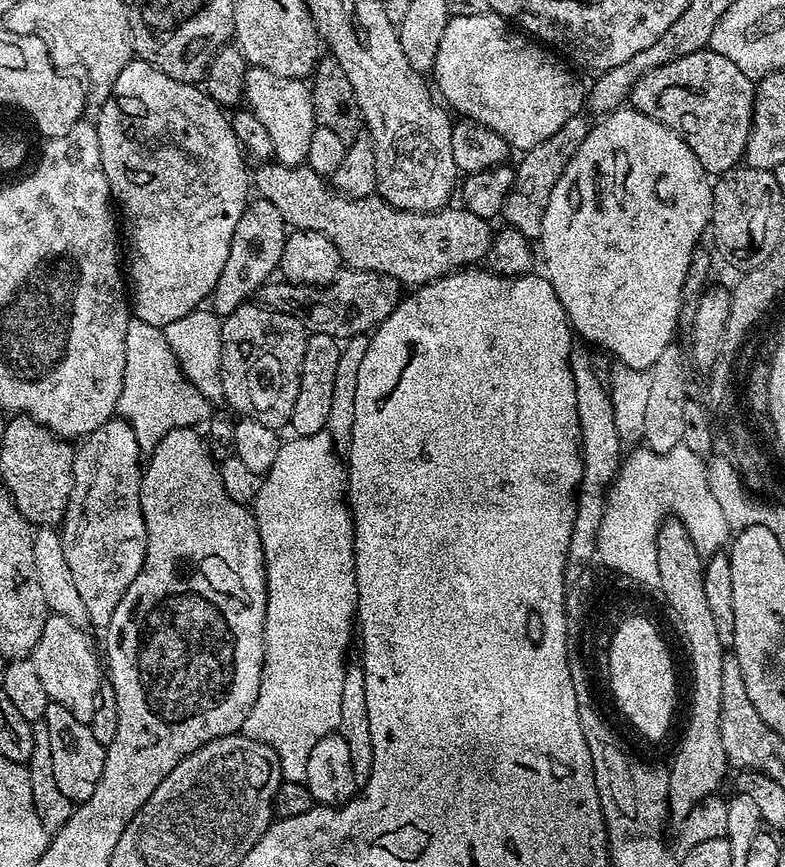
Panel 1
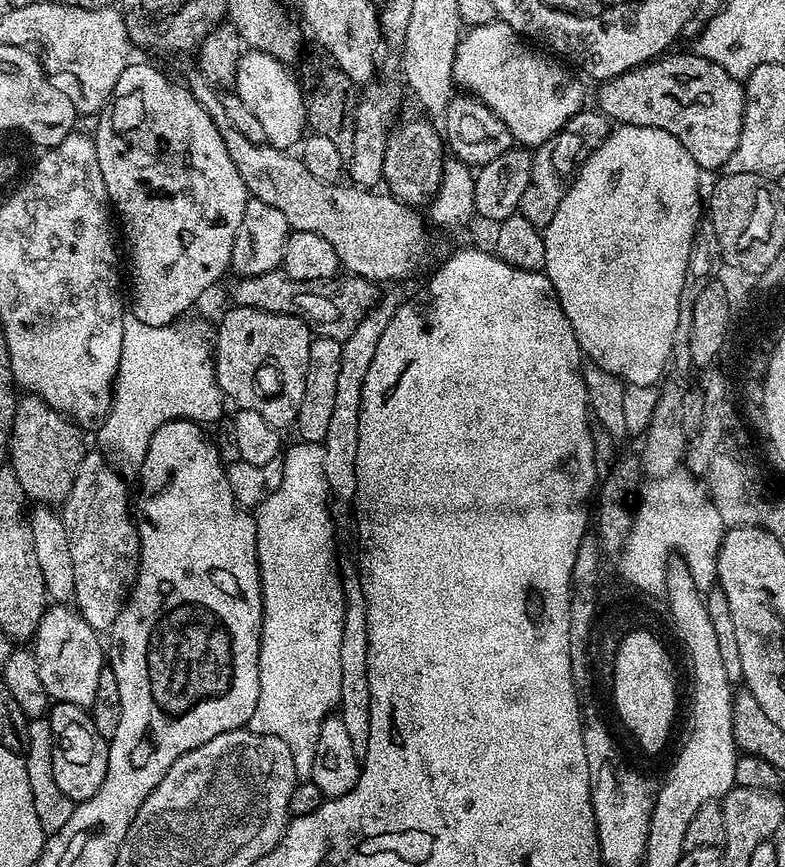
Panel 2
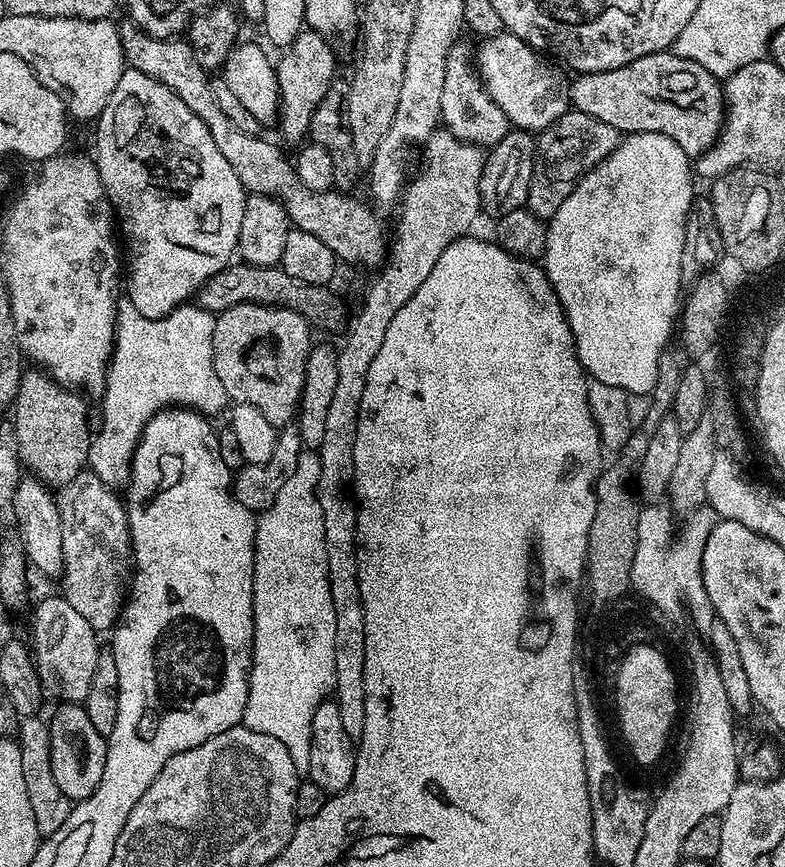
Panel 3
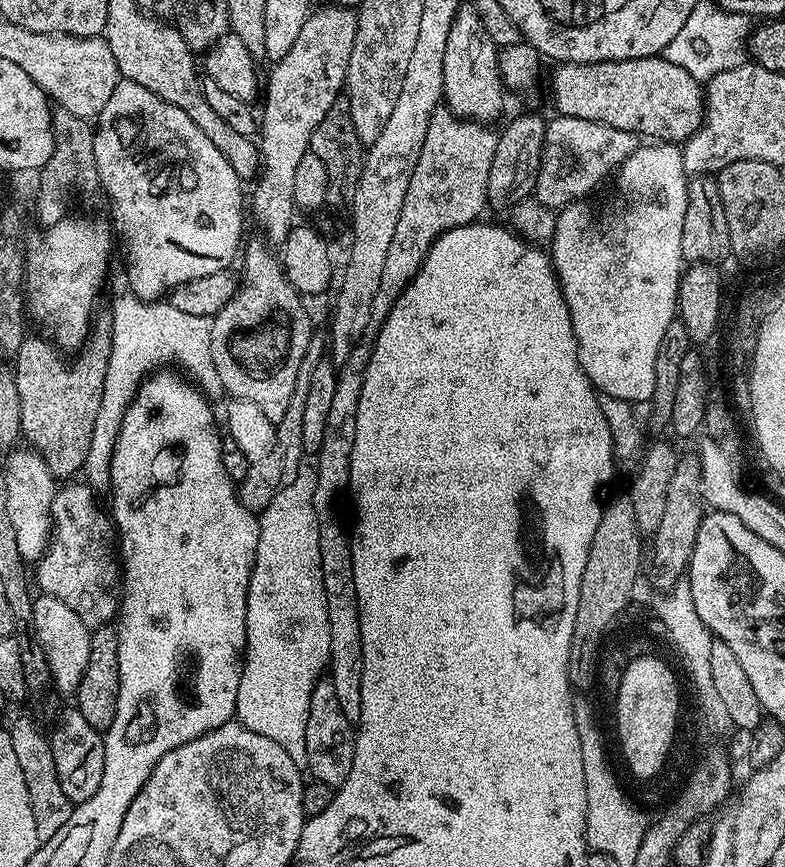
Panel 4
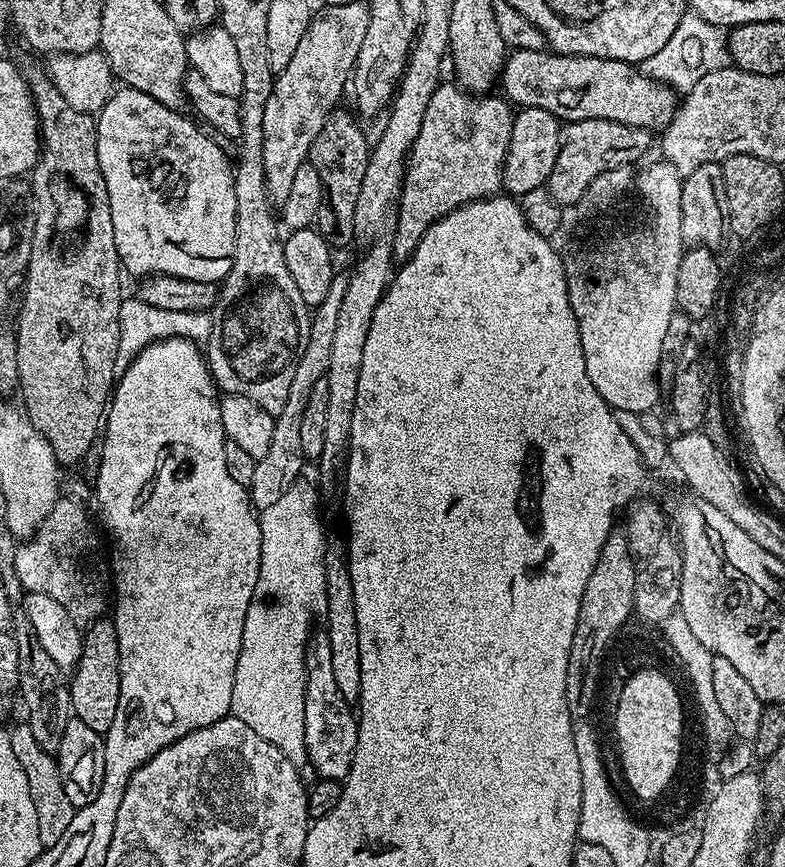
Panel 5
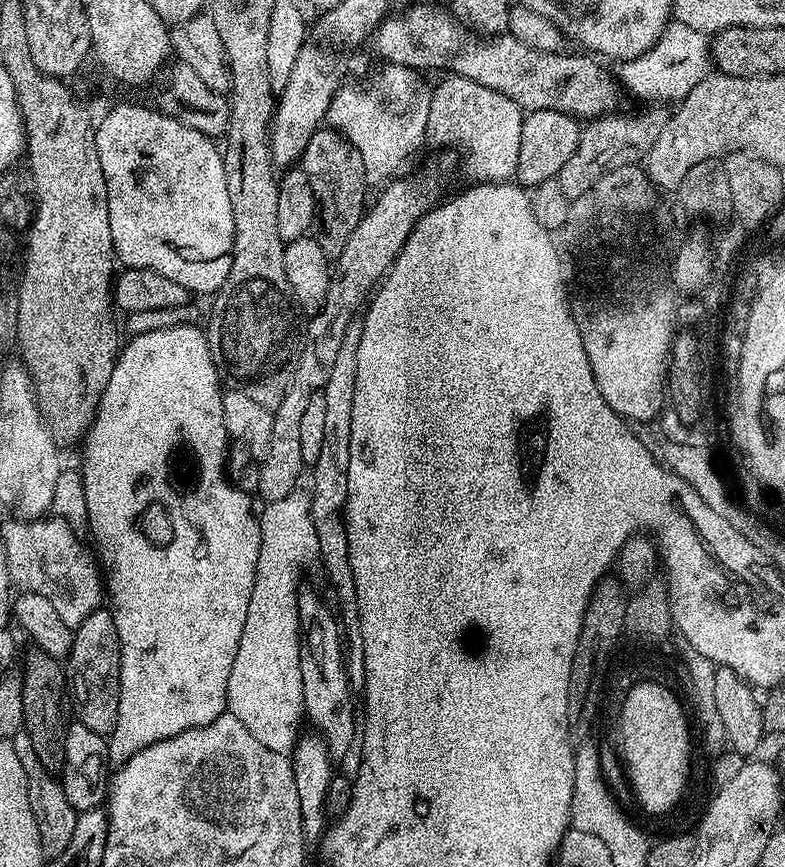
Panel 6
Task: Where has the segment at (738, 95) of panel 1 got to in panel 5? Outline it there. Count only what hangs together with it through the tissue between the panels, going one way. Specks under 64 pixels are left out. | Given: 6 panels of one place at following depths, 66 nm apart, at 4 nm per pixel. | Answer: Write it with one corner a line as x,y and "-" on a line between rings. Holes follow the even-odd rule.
534,50
513,51
504,61
504,69
500,73
499,87
504,87
503,95
513,105
520,108
537,108
550,110
561,122
584,119
608,119
628,127
647,130
663,130
676,117
678,109
678,93
669,84
654,80
633,65
606,58
590,58
589,56
560,56
551,50
535,52

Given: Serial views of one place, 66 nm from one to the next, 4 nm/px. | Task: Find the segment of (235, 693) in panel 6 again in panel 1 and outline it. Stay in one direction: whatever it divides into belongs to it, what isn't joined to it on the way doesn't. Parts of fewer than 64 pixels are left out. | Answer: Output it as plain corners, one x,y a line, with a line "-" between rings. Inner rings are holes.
325,430
314,434
314,438
293,435
291,439
281,443
278,458
274,458
274,466
263,473
256,499
250,505
264,551
268,601
264,619
264,673
258,698
254,698
250,714
246,714
242,734
270,746
274,754
278,754
281,777
302,784
310,750
314,750
318,738
326,738
340,727
344,655
352,640
354,644
358,586
352,549
352,513
346,499
348,473
328,458
332,436

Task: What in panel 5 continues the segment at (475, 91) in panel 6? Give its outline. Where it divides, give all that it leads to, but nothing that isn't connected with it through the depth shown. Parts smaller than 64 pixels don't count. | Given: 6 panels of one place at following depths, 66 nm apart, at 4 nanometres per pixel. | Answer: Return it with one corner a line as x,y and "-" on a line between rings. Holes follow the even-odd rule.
442,82
434,90
430,106
426,106
426,114
422,114
422,130
418,130
418,138
406,165
404,187
400,189
396,230
391,239
392,254
397,261
406,262
412,257
418,242
434,222
458,210
463,204
483,200
501,191
514,108
507,99
497,96
465,92
452,82

